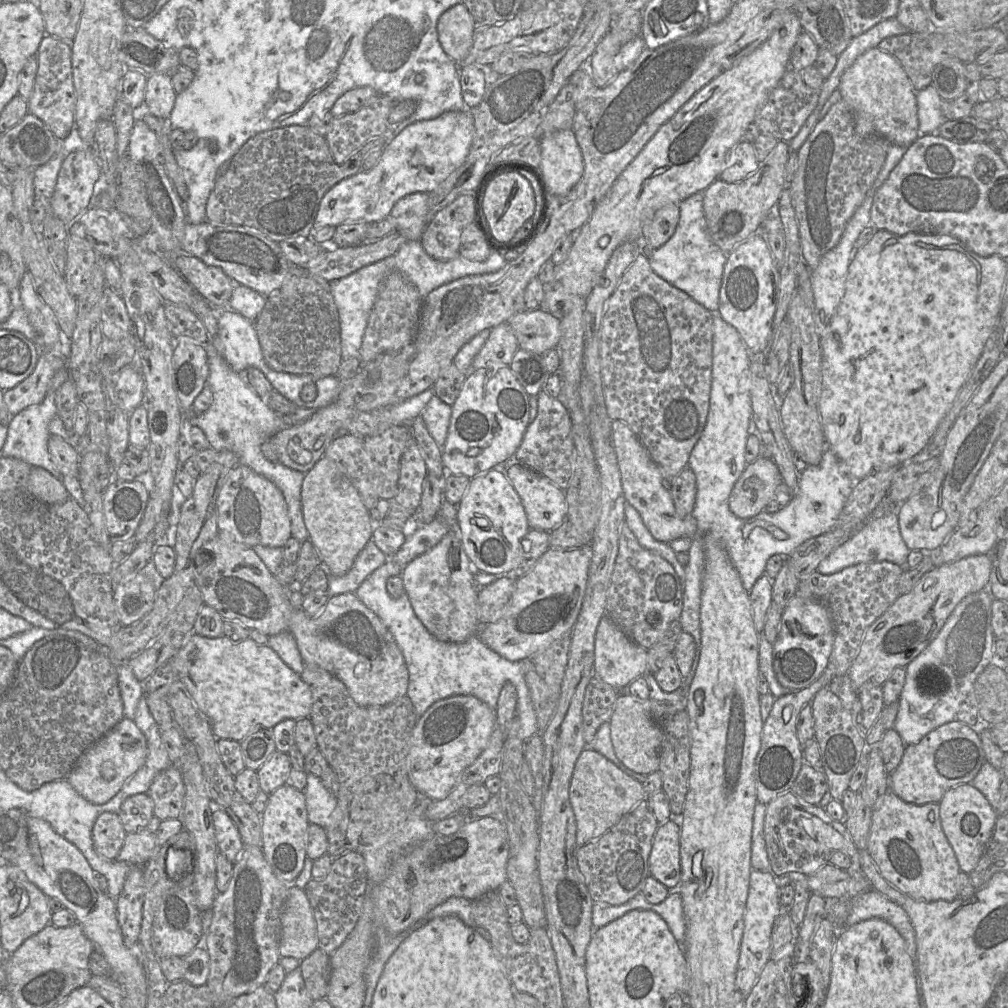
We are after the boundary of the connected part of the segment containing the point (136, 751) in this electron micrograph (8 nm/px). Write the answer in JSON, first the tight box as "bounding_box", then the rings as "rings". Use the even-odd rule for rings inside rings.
{"bounding_box":[67,717,147,805],"rings":[[[123,717],[109,732],[89,747],[78,758],[67,781],[83,798],[102,805],[114,797],[147,757],[146,738],[132,719]]]}

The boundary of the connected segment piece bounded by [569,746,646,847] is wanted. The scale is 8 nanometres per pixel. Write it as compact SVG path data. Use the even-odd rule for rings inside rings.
M585 746L576 760L569 790L576 822L577 846L584 846L600 838L644 799L646 794L642 783L590 746Z

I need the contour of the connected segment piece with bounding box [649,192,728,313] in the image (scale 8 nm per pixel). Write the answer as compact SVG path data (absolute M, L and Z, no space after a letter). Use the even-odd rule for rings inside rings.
M697 192L679 203L680 218L673 235L664 245L652 251L649 261L657 275L687 293L709 311L718 313L719 294L728 253L711 240L703 201L703 192Z

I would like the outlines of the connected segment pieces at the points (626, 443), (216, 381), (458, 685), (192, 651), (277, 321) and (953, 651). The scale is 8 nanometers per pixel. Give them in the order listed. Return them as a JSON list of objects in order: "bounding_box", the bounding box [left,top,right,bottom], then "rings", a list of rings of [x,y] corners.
[{"bounding_box":[612,420,697,542],"rings":[[[612,420],[612,444],[614,446],[621,475],[624,496],[640,514],[652,536],[662,542],[688,537],[697,532],[697,521],[691,515],[677,512],[668,484],[660,467],[652,460],[644,445],[632,429],[621,420]]]},{"bounding_box":[186,346,309,543],"rings":[[[205,346],[209,353],[209,376],[207,382],[213,393],[210,407],[199,414],[186,417],[187,425],[196,425],[205,433],[210,447],[217,452],[230,450],[238,457],[240,464],[250,467],[256,473],[272,481],[282,492],[290,519],[291,535],[303,543],[309,540],[309,533],[304,524],[301,490],[305,473],[291,469],[280,462],[268,460],[261,451],[261,445],[274,434],[288,425],[282,415],[272,410],[253,390],[241,373],[234,371],[212,346]]]},{"bounding_box":[355,558,539,740],"rings":[[[392,558],[369,575],[355,591],[357,598],[372,612],[393,635],[400,648],[408,670],[406,695],[410,698],[418,717],[435,702],[454,695],[472,695],[495,710],[503,685],[510,682],[517,692],[515,716],[519,722],[518,737],[529,740],[539,733],[537,718],[525,681],[523,661],[510,661],[488,647],[478,635],[454,643],[434,638],[416,616],[406,593],[398,598],[391,597],[386,589],[388,578],[399,576],[400,567]]]},{"bounding_box":[173,632,312,741],"rings":[[[192,632],[185,644],[173,657],[173,666],[178,679],[195,701],[199,711],[208,719],[216,738],[242,741],[247,735],[260,729],[272,729],[286,719],[295,721],[309,718],[312,693],[300,675],[288,667],[268,645],[260,645],[251,638],[231,640],[221,635],[206,638]]]},{"bounding_box":[254,267,341,378],"rings":[[[292,267],[291,275],[282,286],[267,297],[266,304],[254,320],[260,347],[267,365],[277,371],[297,375],[310,374],[315,378],[335,376],[341,364],[341,335],[337,306],[334,302],[330,282]]]},{"bounding_box":[893,588,996,746],"rings":[[[988,588],[966,596],[953,610],[937,636],[906,667],[905,684],[899,697],[899,709],[893,729],[906,746],[918,743],[937,727],[956,720],[960,705],[969,697],[979,674],[996,660],[995,636],[992,630],[992,602],[994,598]]]}]

